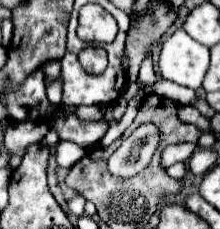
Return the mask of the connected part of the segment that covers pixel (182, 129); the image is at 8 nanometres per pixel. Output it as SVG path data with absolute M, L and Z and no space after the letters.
M157 95L145 97L145 101L141 103L141 109L129 129L133 131L135 127L139 127L143 123L153 123L161 133L161 141L155 151L157 155L159 155L159 151L165 149L165 145L197 141L199 135L202 135L197 125L189 125L189 123L179 121L177 105L173 99L163 99Z

